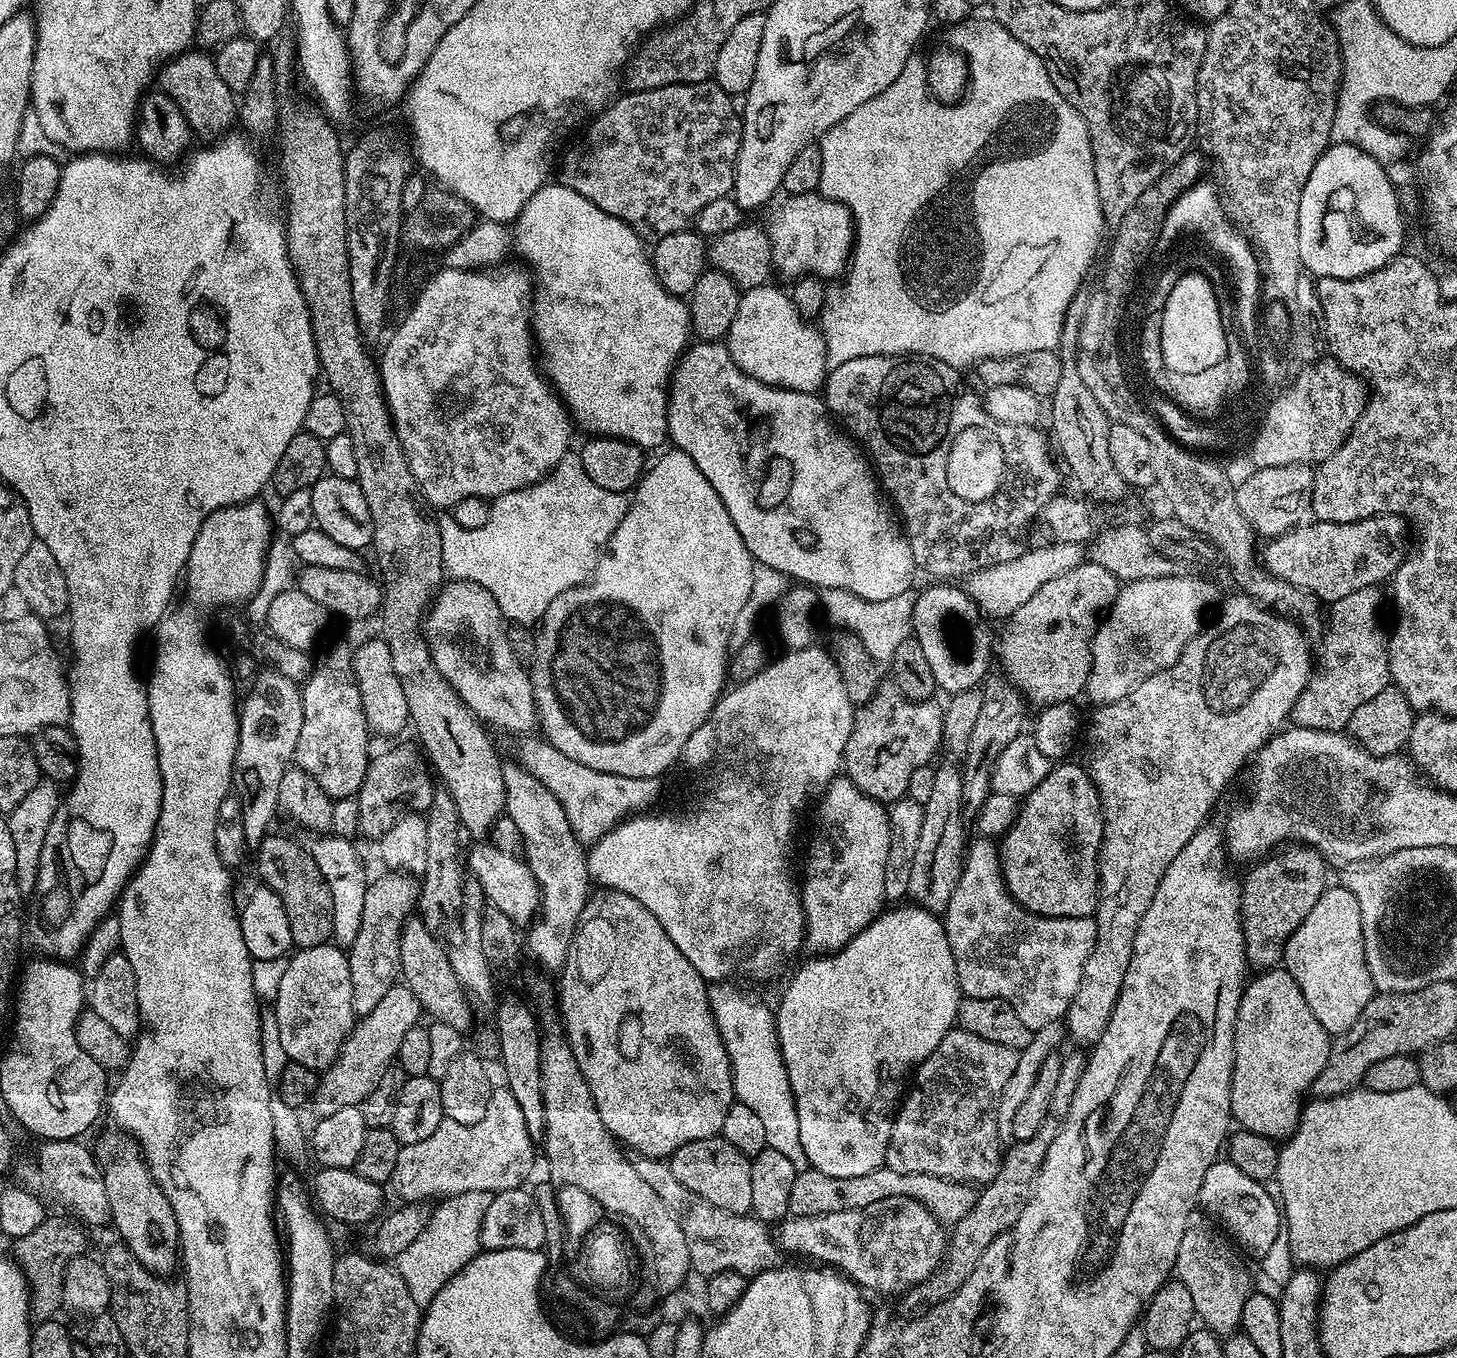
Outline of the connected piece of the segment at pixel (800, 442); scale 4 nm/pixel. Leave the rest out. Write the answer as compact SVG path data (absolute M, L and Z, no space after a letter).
M718 340L696 342L685 348L680 361L676 363L676 369L672 371L668 390L668 440L676 443L673 445L679 451L690 454L690 458L694 458L694 466L698 466L698 470L702 470L702 475L706 477L706 482L714 486L718 498L722 498L722 506L726 506L726 514L730 514L730 522L738 526L738 534L742 534L742 542L746 542L746 550L757 565L764 564L765 569L781 572L804 586L815 586L817 589L841 588L867 600L894 598L913 587L912 572L914 573L916 563L912 557L910 542L882 495L877 473L869 457L830 419L826 405L819 395L758 382L758 378L750 378L736 365L727 343Z

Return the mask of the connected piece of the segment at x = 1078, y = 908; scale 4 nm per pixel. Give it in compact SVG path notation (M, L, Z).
M1060 762L1049 771L1046 778L1042 778L1042 782L1038 782L1038 786L1034 786L1034 790L1030 790L1028 795L1023 797L1022 803L1019 805L1019 812L1015 820L1009 825L1007 831L1003 833L999 841L1000 849L1000 870L1004 873L1004 884L1008 888L1008 892L1012 895L1022 907L1028 912L1033 912L1036 916L1053 916L1054 918L1086 918L1087 916L1095 917L1096 904L1100 901L1100 847L1102 846L1102 838L1104 837L1104 811L1100 805L1100 795L1094 786L1094 782L1088 777L1087 767L1076 764L1066 764L1068 762Z

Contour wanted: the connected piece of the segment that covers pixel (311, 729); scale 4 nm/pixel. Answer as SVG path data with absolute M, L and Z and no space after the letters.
M336 648L326 653L302 684L300 697L302 732L298 734L295 767L306 770L333 800L356 796L370 759L370 731L352 669L352 652L348 648Z

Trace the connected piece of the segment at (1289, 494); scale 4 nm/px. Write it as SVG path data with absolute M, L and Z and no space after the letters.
M1311 464L1256 468L1241 484L1235 485L1236 505L1257 537L1282 536L1285 532L1291 532L1309 515L1312 507L1312 483L1315 477Z

